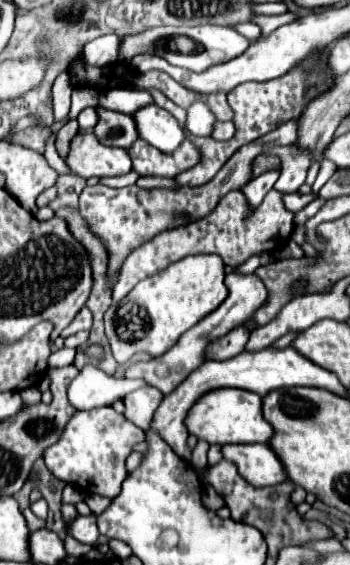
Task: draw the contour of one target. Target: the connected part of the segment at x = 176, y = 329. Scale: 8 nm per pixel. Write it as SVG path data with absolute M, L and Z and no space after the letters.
M216 254L187 256L166 270L138 282L124 300L112 304L104 314L106 336L116 362L124 364L138 352L162 356L186 330L214 312L226 296L224 262Z

